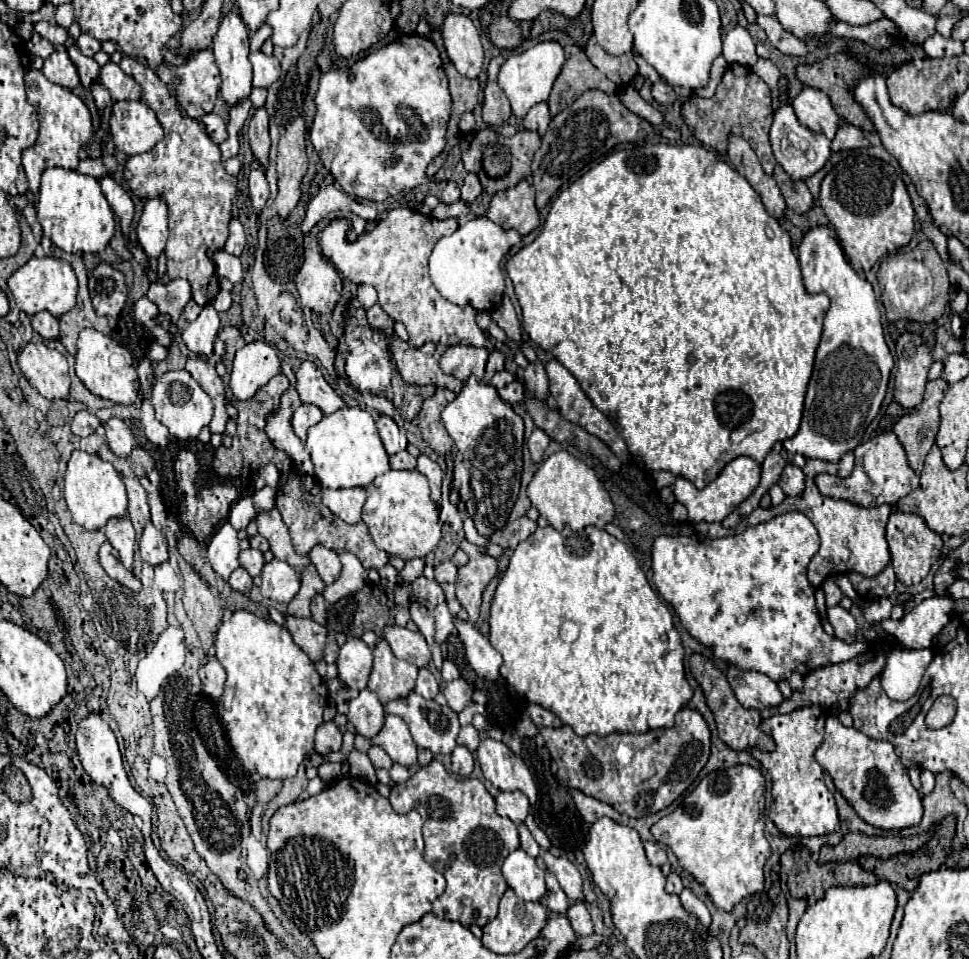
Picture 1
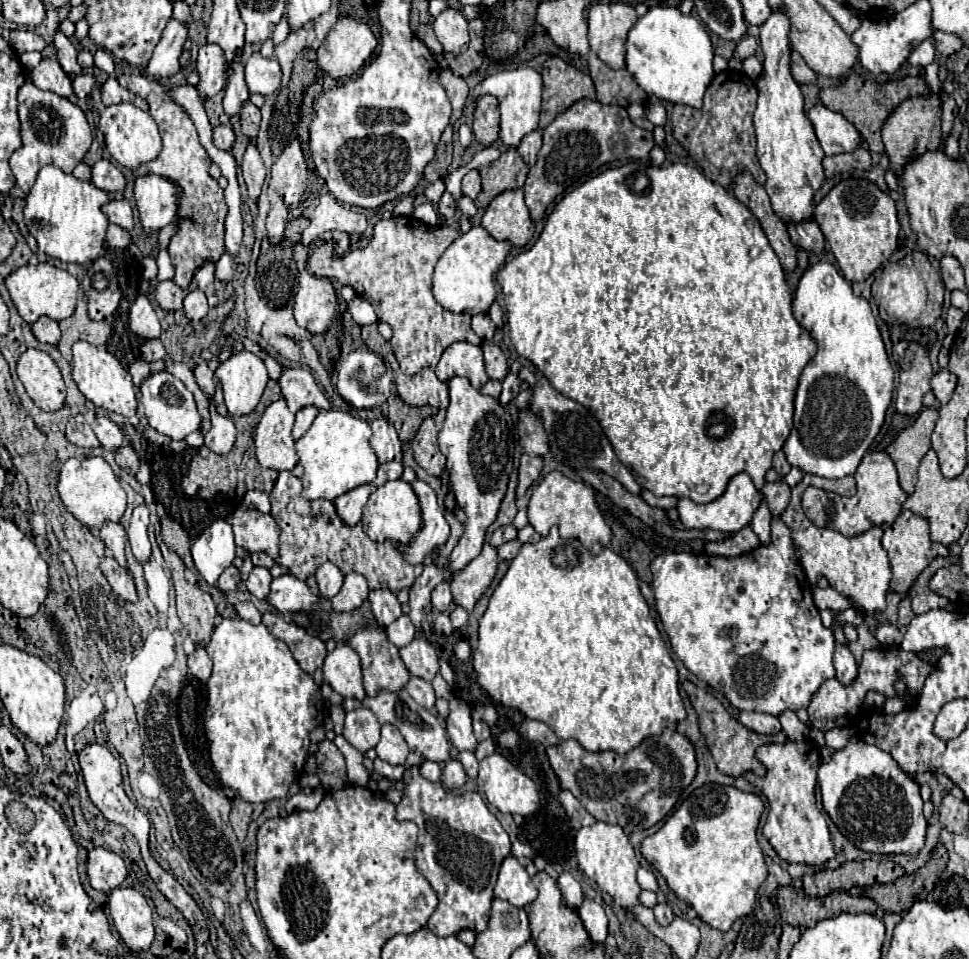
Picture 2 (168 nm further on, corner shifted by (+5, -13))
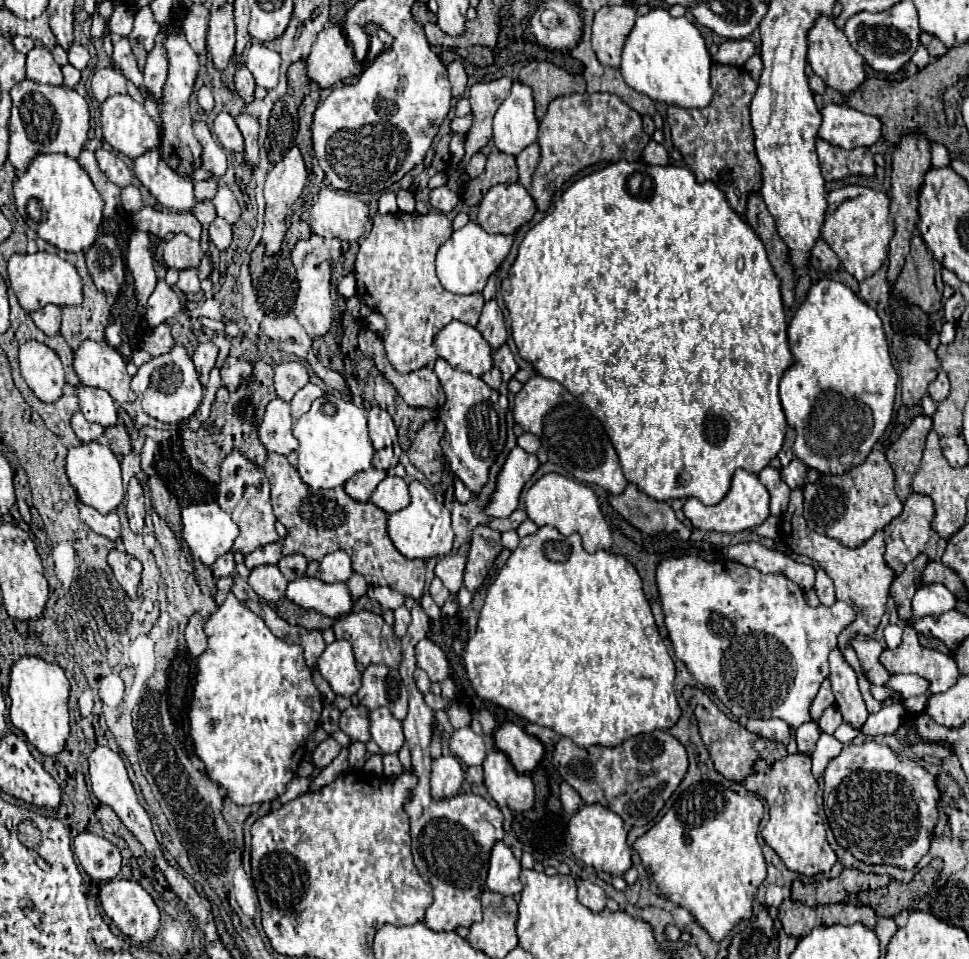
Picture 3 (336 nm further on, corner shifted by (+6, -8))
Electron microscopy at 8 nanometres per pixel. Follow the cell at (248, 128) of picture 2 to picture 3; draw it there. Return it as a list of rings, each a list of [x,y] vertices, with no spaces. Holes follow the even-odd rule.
[[[235,61],[235,87],[237,87],[237,93],[239,97],[245,101],[245,103],[251,103],[253,101],[253,89],[255,89],[255,81],[253,81],[253,75],[249,73],[249,69],[245,67],[245,63],[241,61]]]

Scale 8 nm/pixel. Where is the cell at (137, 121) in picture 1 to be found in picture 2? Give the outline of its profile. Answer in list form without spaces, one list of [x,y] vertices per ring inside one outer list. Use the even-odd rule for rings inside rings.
[[[116,104],[116,106],[108,106],[102,114],[100,114],[100,130],[104,132],[106,138],[106,150],[110,152],[110,156],[134,170],[140,164],[146,164],[150,160],[154,160],[160,152],[160,134],[158,134],[158,126],[152,120],[152,116],[148,112],[142,112],[140,108],[136,108],[134,104]]]

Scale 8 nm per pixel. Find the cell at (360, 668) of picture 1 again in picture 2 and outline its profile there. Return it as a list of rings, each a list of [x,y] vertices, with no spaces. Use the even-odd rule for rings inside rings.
[[[338,644],[334,652],[330,652],[324,660],[324,678],[326,682],[342,696],[352,700],[364,700],[362,686],[362,668],[360,658],[348,644]]]

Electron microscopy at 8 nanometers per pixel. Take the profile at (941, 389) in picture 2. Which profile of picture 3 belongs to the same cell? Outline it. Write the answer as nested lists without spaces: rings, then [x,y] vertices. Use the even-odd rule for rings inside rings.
[[[939,371],[937,379],[929,383],[929,395],[935,403],[943,401],[947,395],[949,395],[949,379],[947,379],[947,373],[945,371]]]

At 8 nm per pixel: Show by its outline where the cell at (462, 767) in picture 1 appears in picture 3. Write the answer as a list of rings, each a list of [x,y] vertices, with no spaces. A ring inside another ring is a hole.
[[[441,755],[433,759],[431,773],[431,797],[433,799],[449,799],[459,793],[463,783],[463,767],[461,761],[453,755]]]

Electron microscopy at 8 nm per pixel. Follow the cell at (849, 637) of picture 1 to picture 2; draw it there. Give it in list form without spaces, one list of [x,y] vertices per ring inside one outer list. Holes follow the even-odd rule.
[[[836,644],[834,650],[834,668],[836,668],[836,678],[846,684],[854,680],[854,674],[858,674],[858,664],[848,648],[848,644]]]

